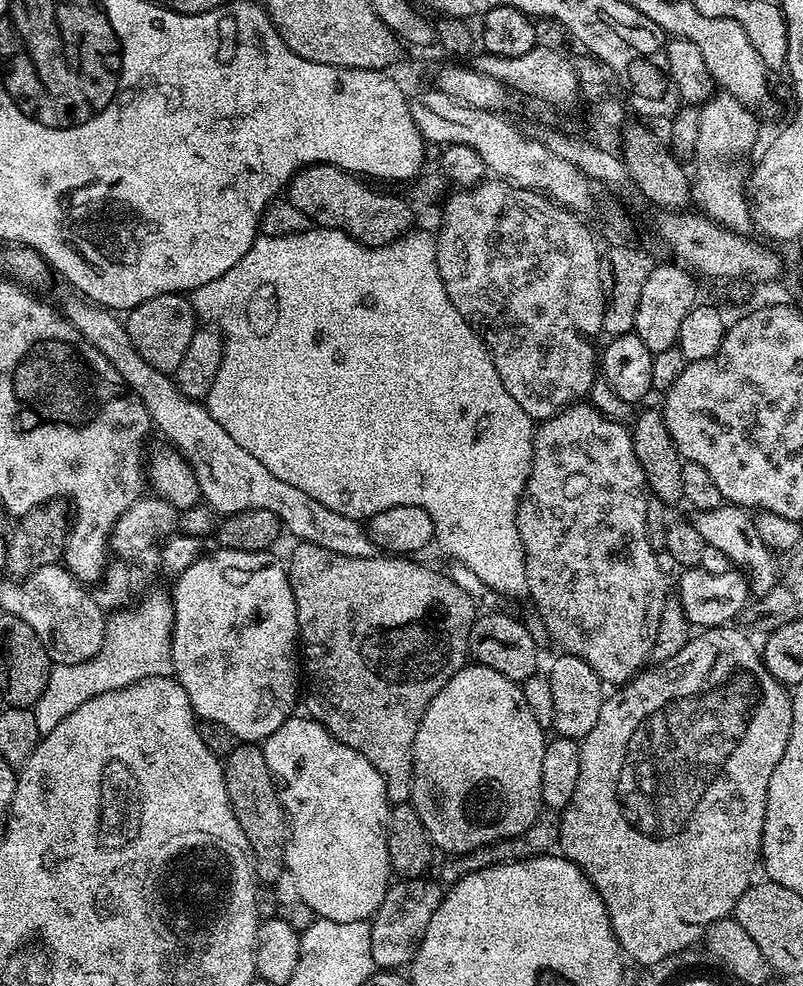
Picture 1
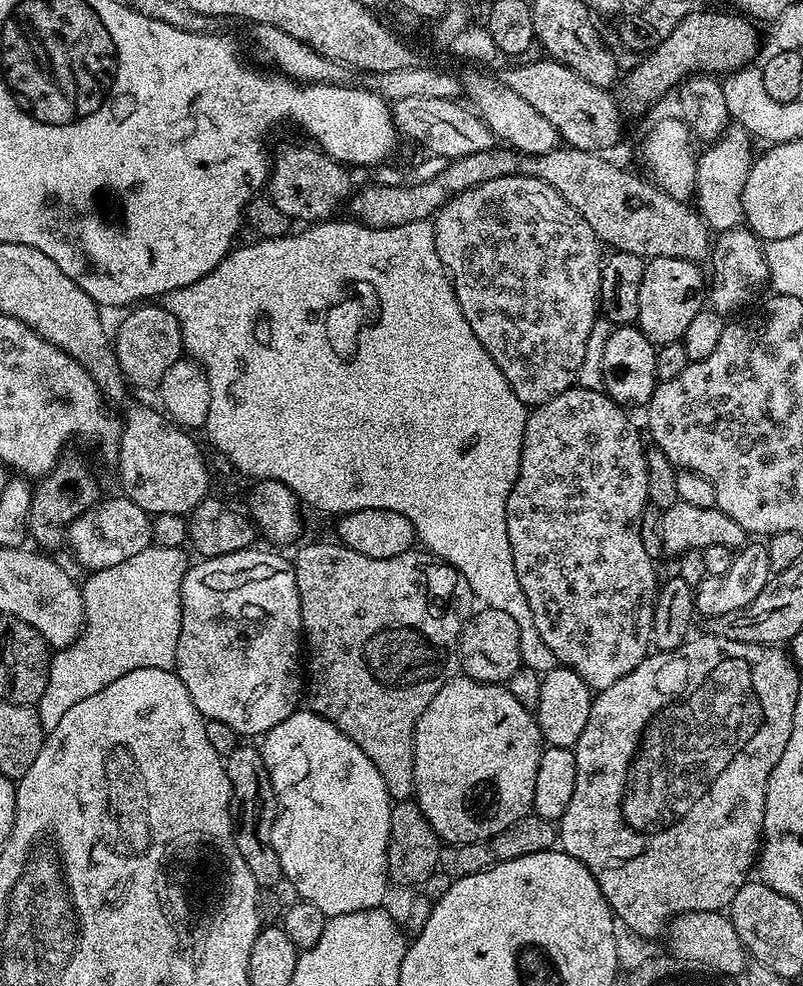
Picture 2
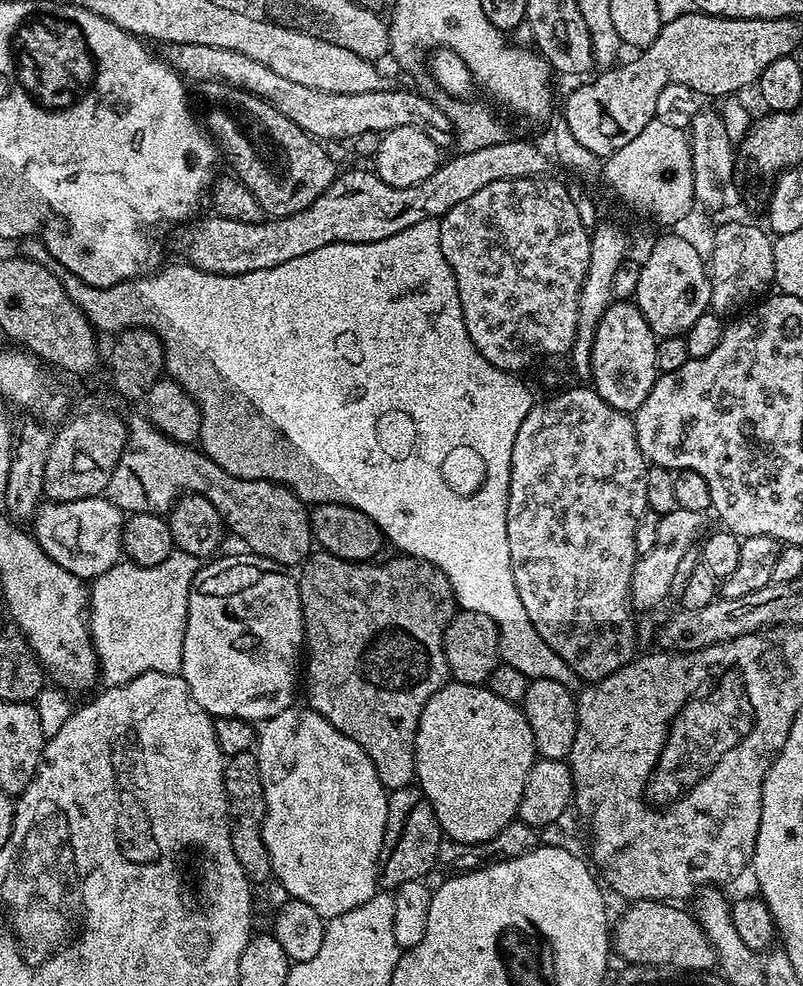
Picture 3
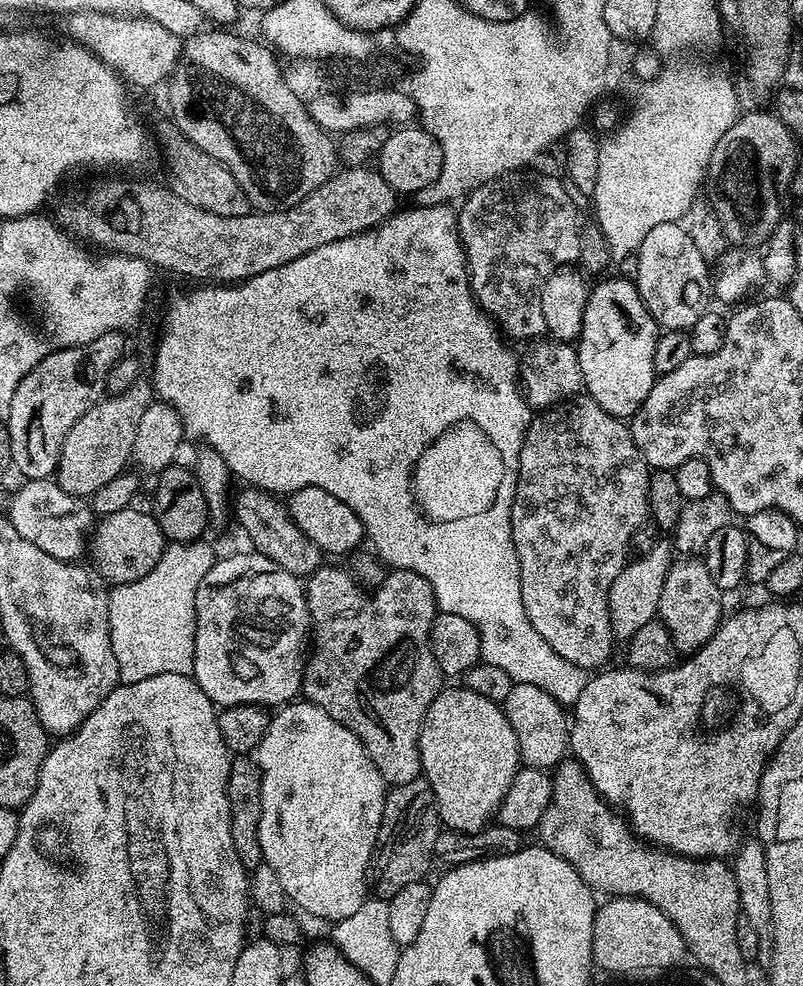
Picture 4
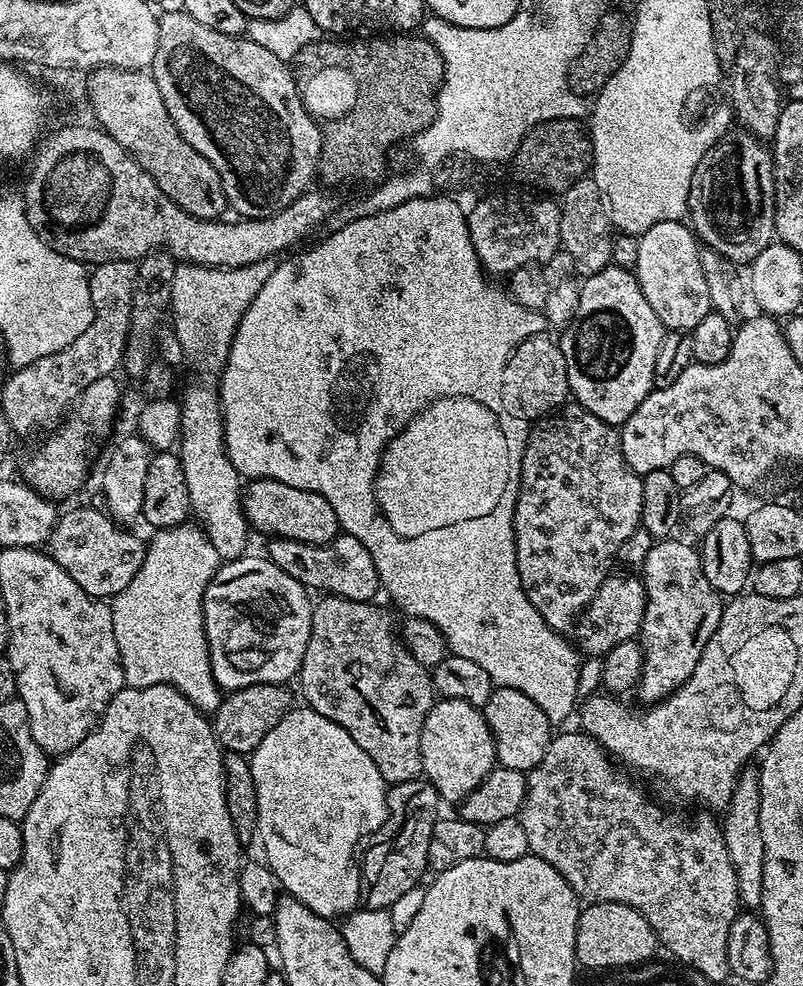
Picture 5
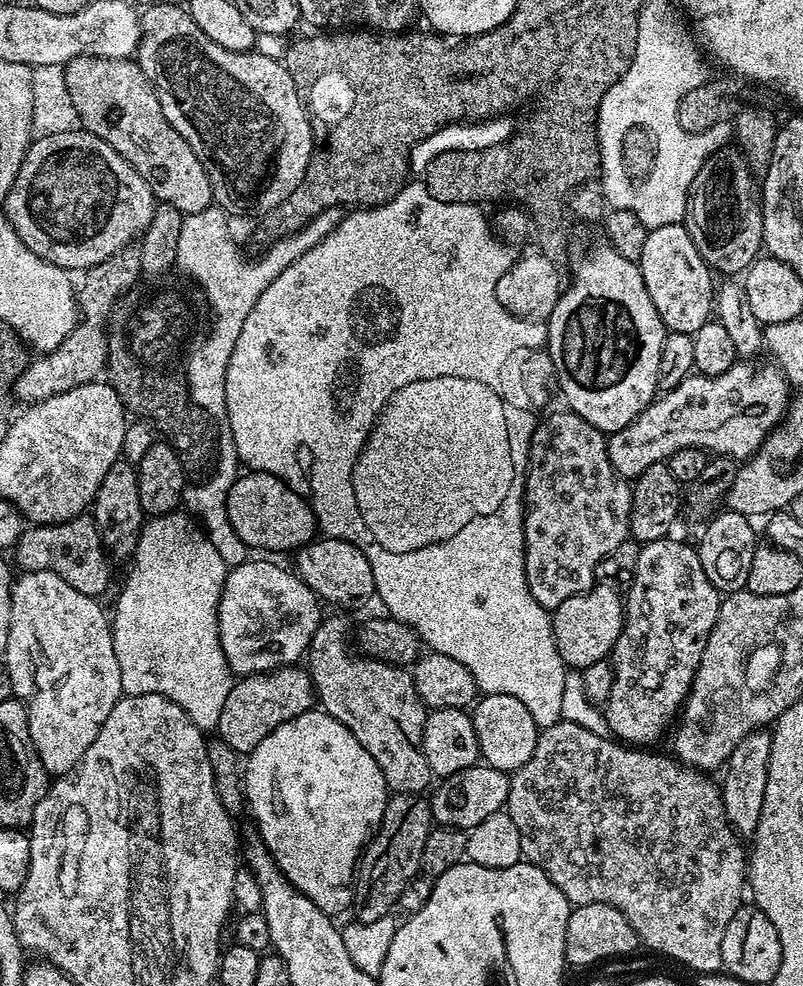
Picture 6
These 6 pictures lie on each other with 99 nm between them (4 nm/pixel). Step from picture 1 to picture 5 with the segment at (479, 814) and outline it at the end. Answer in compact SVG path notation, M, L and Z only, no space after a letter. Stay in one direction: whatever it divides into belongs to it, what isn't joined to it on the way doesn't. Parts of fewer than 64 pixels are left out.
M440 698L433 703L431 710L426 714L426 722L422 726L420 753L422 754L422 766L424 767L423 775L428 783L434 785L441 801L447 802L449 800L452 806L459 805L460 801L465 800L498 764L496 743L483 711L465 700Z

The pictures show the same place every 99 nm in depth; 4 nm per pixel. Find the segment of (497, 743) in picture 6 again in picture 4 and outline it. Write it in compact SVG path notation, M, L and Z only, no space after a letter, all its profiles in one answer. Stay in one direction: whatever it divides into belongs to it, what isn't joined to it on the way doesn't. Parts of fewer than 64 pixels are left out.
M513 683L502 707L518 738L521 761L530 768L555 769L570 752L570 716L565 705L542 690L542 686Z

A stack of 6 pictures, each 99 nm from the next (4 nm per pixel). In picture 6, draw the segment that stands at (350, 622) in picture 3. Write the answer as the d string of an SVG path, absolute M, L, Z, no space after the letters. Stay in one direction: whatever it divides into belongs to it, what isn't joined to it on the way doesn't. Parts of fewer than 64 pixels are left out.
M325 615L321 619L320 624L314 630L312 635L312 641L308 647L306 653L306 671L308 677L312 679L312 691L314 693L315 699L318 701L319 707L327 714L327 716L332 716L338 722L342 722L342 726L346 726L354 734L354 738L358 738L358 742L362 742L362 750L366 750L366 754L370 754L370 758L374 758L374 762L378 762L378 770L382 770L382 778L384 783L388 785L389 789L396 794L420 794L424 787L428 783L431 785L433 783L434 777L432 771L430 770L430 762L426 762L426 754L424 753L424 718L426 715L426 709L424 704L418 698L416 693L416 687L412 681L411 671L405 670L403 667L388 664L384 660L373 660L370 656L365 656L363 654L357 654L350 647L348 649L348 644L350 640L350 632L348 636L348 620L344 616L328 616Z

